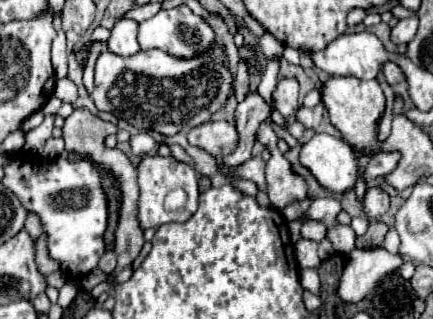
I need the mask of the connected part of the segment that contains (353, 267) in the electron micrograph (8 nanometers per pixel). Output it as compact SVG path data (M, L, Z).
M354 249L344 265L338 297L346 303L362 301L390 271L402 265L400 255L392 255L386 249Z

